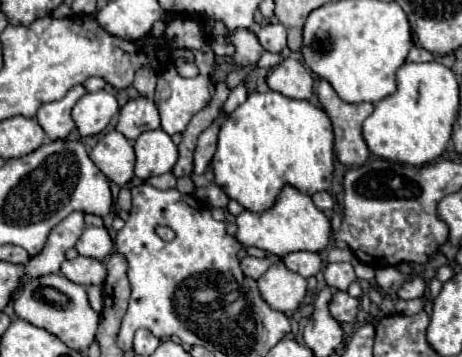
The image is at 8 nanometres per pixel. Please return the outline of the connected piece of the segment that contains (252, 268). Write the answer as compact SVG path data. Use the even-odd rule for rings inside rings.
M246 256L246 258L242 260L242 272L244 272L246 276L258 280L258 278L268 270L268 266L270 266L272 262L276 262L276 260L278 260L276 256L268 256L268 258L264 258L264 260L260 260L260 258L252 258L252 256Z

